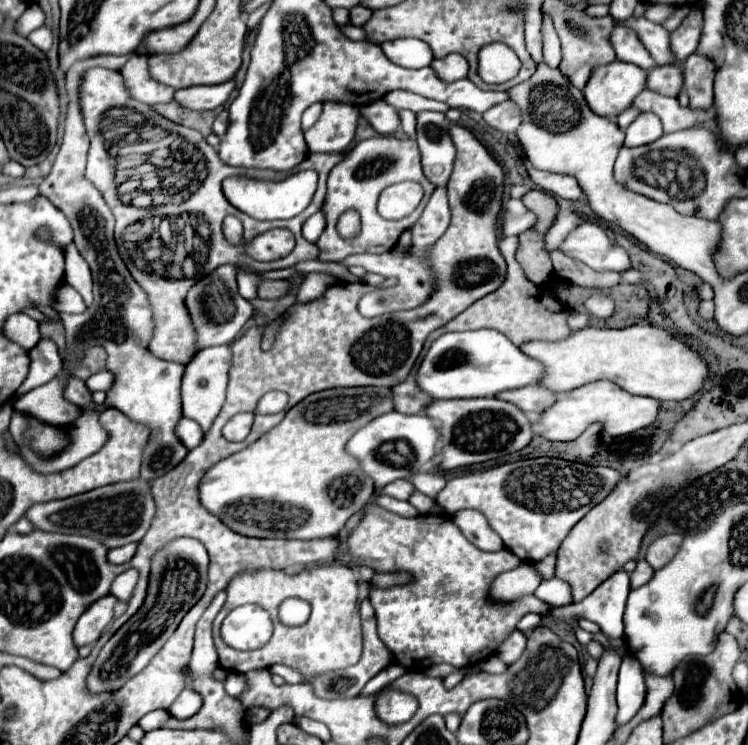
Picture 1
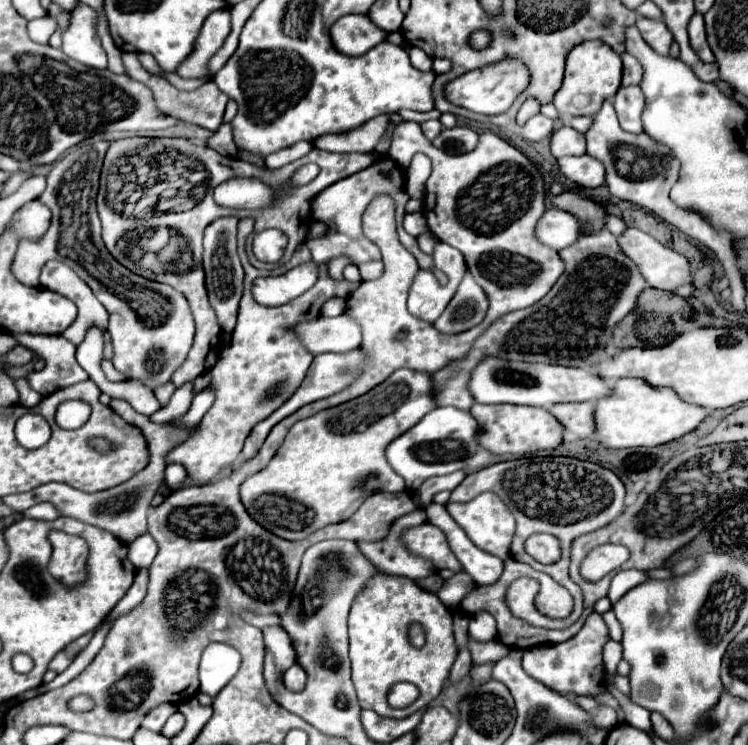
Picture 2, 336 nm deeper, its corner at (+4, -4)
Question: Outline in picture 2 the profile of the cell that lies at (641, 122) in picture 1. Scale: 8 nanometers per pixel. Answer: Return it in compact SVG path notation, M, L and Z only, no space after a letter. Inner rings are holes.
M638 85L620 87L614 97L614 109L618 113L618 121L624 131L628 133L642 133L642 109L644 109L644 97Z

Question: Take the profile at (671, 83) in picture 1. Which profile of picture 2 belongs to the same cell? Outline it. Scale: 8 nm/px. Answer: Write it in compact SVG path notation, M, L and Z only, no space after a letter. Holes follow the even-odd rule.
M622 53L622 63L624 63L624 71L622 71L622 85L638 85L642 79L642 65L638 63L636 57L632 57L630 53Z

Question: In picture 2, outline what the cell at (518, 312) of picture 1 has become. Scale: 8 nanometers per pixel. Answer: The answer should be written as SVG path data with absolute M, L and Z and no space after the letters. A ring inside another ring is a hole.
M606 229L582 235L572 247L562 249L560 257L566 263L566 271L544 299L532 307L500 317L476 339L474 349L470 349L466 359L454 361L432 375L440 407L454 405L470 409L474 405L466 385L480 357L554 363L566 367L594 367L602 359L608 343L612 341L614 327L634 309L638 295L648 287L646 279L622 249L618 249L618 239Z

